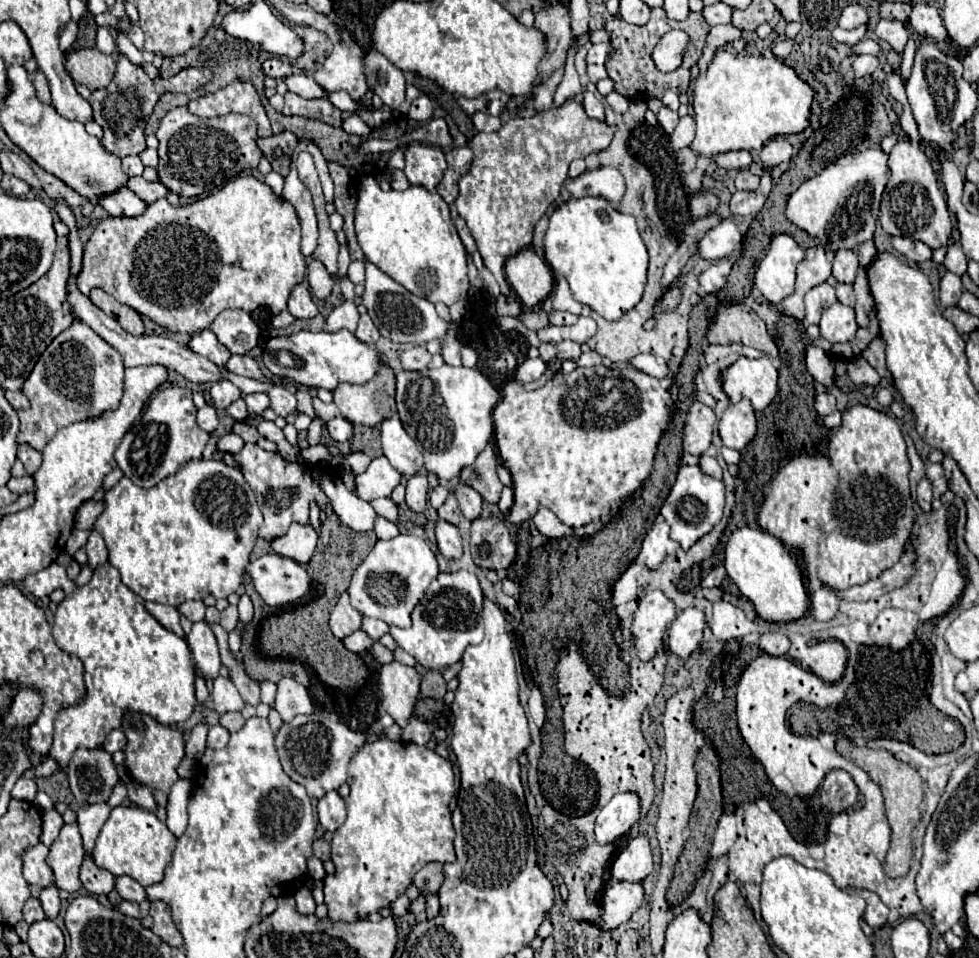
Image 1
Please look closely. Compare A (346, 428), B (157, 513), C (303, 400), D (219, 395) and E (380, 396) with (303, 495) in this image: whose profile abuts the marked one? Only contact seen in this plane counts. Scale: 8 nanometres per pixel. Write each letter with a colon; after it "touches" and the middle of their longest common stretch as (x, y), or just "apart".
A: apart
B: touches (256, 501)
C: apart
D: apart
E: apart

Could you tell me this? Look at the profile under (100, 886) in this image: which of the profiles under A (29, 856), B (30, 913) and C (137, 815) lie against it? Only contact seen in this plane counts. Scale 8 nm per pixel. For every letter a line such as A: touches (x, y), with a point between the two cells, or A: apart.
A: apart
B: apart
C: touches (101, 867)

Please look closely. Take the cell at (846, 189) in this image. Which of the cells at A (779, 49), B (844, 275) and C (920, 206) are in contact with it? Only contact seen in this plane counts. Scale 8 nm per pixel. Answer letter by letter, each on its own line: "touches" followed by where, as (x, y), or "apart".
A: apart
B: touches (846, 248)
C: touches (884, 187)

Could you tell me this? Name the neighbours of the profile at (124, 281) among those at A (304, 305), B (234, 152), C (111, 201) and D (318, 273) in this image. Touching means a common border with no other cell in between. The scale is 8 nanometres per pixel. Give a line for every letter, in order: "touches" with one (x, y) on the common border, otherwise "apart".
A: touches (291, 291)
B: touches (236, 176)
C: touches (130, 217)
D: touches (305, 270)

